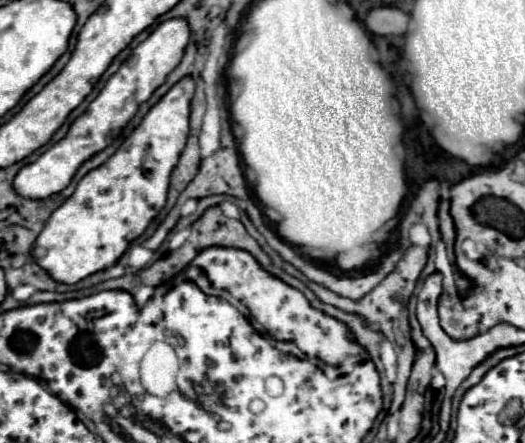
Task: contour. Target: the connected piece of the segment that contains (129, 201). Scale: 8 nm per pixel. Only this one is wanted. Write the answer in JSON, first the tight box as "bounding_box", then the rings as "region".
{"bounding_box":[32,77,194,285],"region":[[[190,77],[180,79],[146,113],[118,151],[106,163],[88,171],[76,191],[50,215],[32,245],[32,257],[54,281],[72,285],[114,265],[130,241],[144,233],[152,215],[164,207],[170,173],[188,139],[192,95],[194,81]]]}

